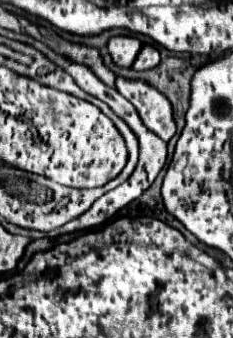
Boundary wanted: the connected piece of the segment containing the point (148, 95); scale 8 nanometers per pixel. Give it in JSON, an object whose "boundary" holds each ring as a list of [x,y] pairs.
{"boundary":[[[116,78],[116,90],[128,102],[132,102],[132,106],[138,110],[142,124],[150,132],[154,132],[162,140],[170,140],[176,134],[172,106],[168,100],[164,100],[164,94],[152,90],[152,86],[148,86],[146,82],[124,78]]]}

